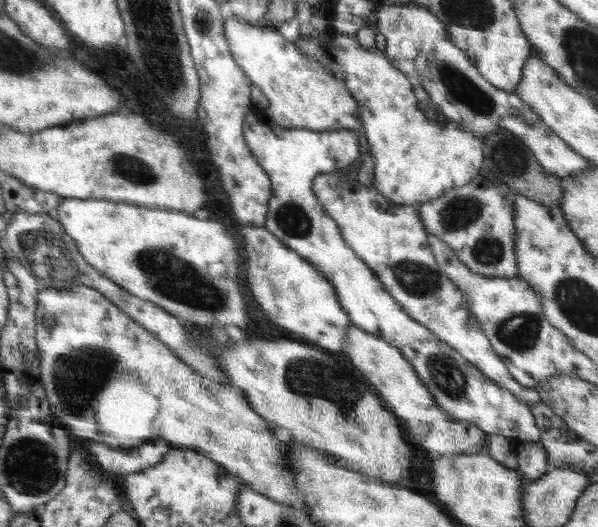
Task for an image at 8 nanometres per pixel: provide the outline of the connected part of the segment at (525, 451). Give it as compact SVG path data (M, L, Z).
M540 442L522 443L518 449L515 468L526 481L543 477L548 472L548 459L544 446Z

